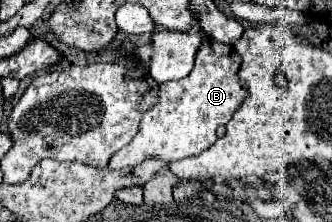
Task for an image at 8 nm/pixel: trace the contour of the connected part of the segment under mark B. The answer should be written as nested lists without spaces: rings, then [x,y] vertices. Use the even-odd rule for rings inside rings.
[[[205,39],[195,55],[193,71],[179,81],[167,81],[161,87],[159,105],[149,109],[139,125],[139,133],[129,145],[119,149],[105,169],[123,169],[141,163],[147,157],[159,157],[165,161],[179,161],[199,155],[215,143],[215,129],[225,125],[247,95],[247,89],[237,79],[241,57],[231,45],[215,39]]]

